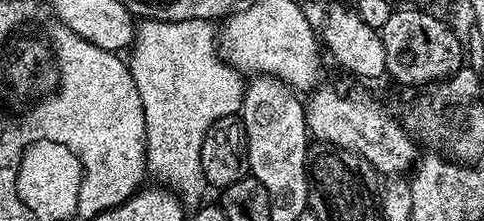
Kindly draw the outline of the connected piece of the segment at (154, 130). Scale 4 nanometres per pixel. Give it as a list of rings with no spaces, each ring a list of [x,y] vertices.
[[[211,20],[140,21],[135,27],[135,40],[130,47],[130,54],[131,75],[137,84],[145,112],[148,171],[152,175],[155,173],[163,181],[160,183],[180,202],[190,203],[190,198],[199,198],[209,190],[205,172],[201,168],[201,144],[205,140],[205,132],[209,132],[219,118],[230,118],[242,111],[244,75],[221,57],[217,26]]]

